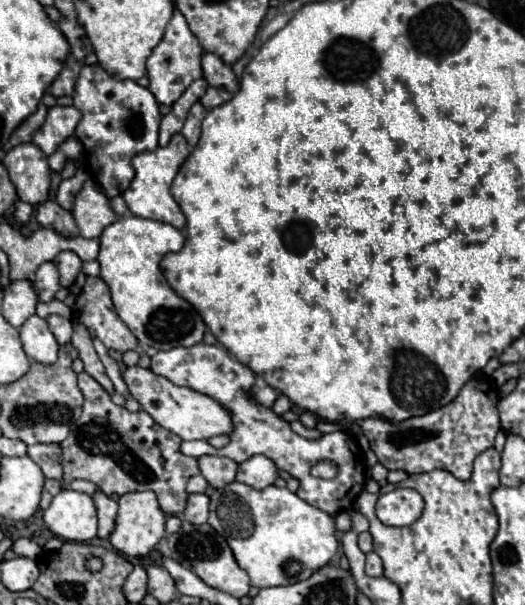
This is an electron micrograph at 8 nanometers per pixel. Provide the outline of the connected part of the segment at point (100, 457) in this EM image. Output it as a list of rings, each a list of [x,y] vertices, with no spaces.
[[[86,372],[78,374],[78,388],[84,394],[84,410],[82,416],[72,424],[68,438],[60,444],[62,448],[62,468],[64,468],[64,484],[70,484],[76,478],[84,478],[94,482],[106,496],[112,494],[128,494],[128,492],[142,492],[152,490],[158,496],[158,502],[162,510],[168,516],[176,516],[184,512],[184,504],[188,502],[186,482],[190,476],[198,474],[198,460],[184,456],[180,452],[180,436],[174,432],[158,426],[146,412],[128,412],[122,406],[116,406],[110,398],[110,394]]]

